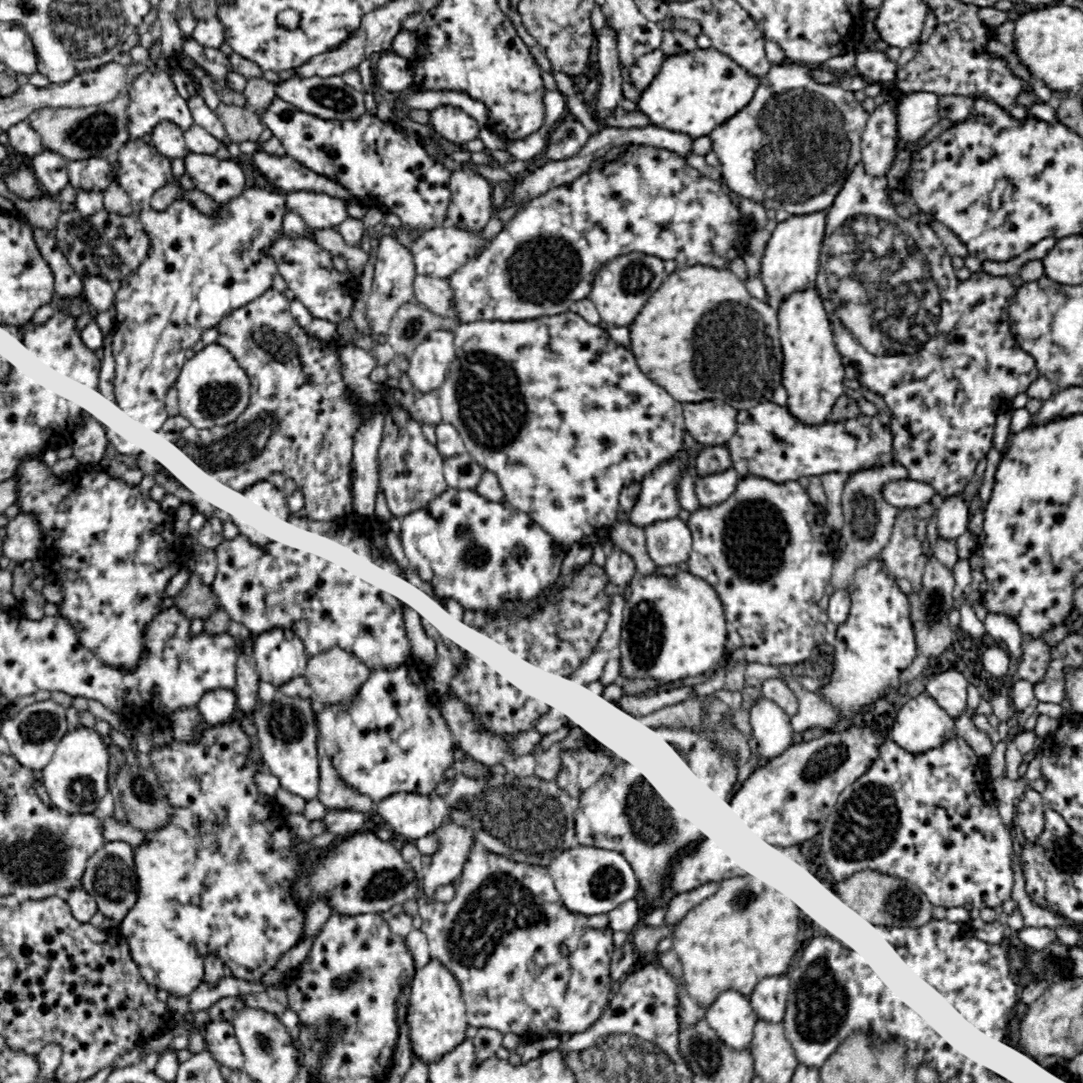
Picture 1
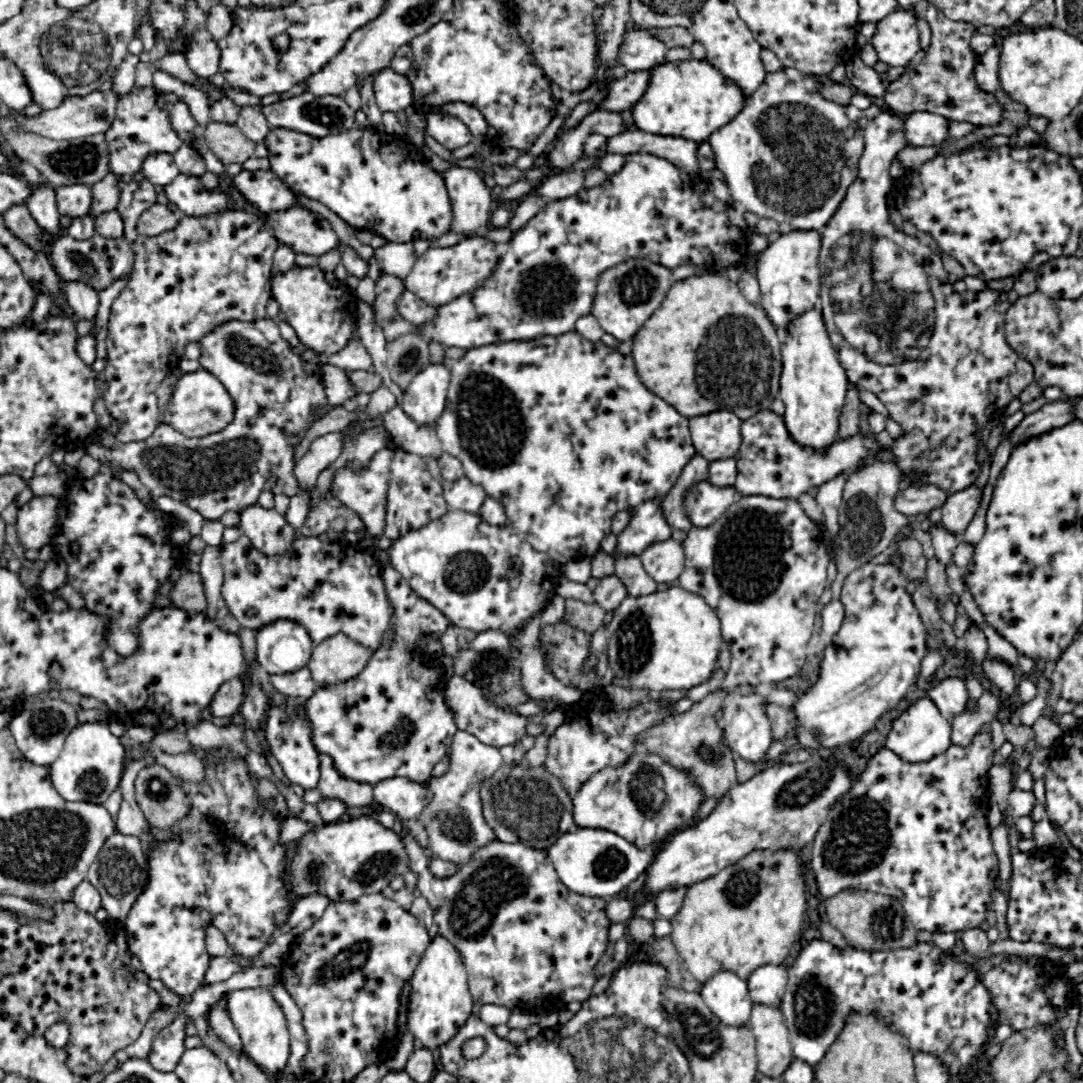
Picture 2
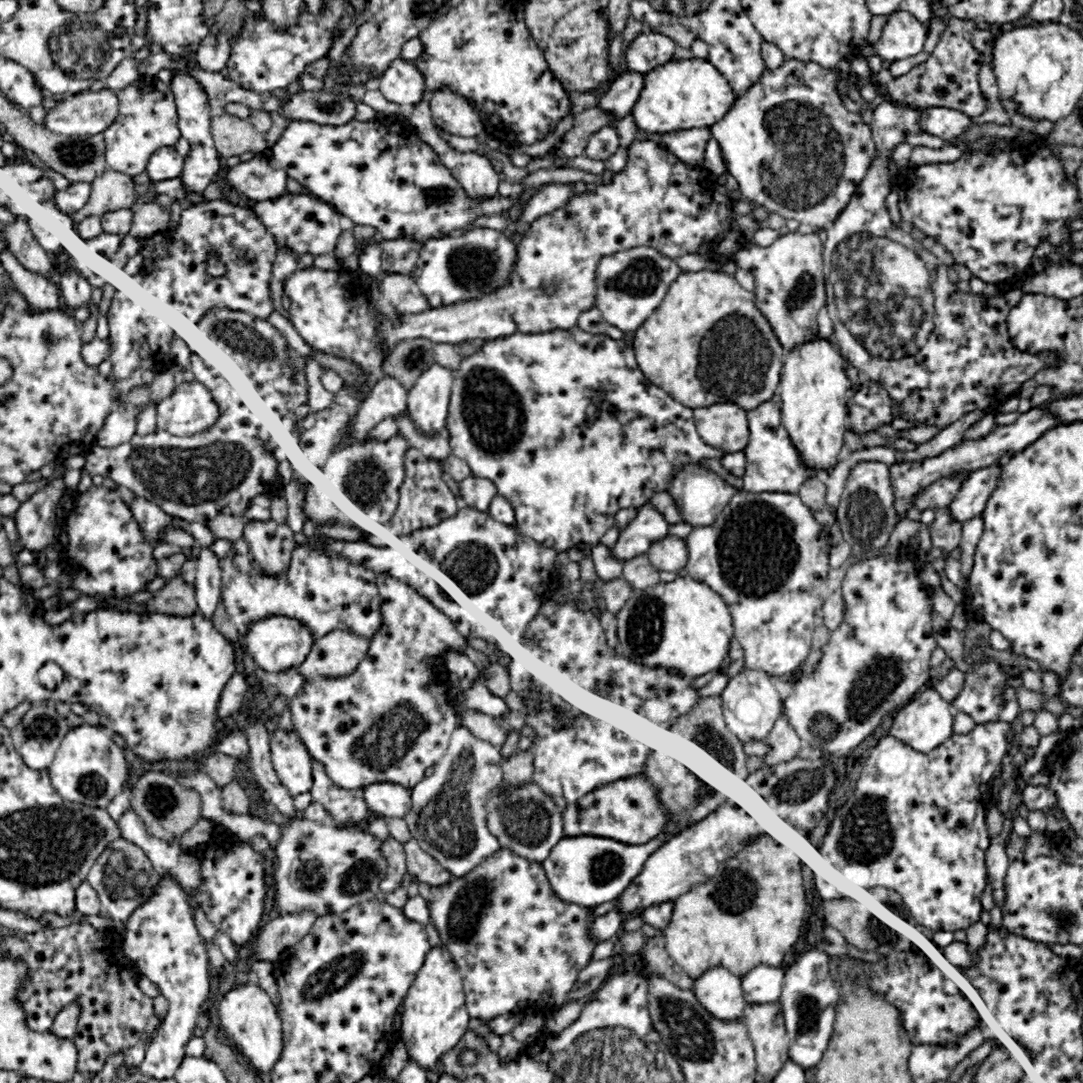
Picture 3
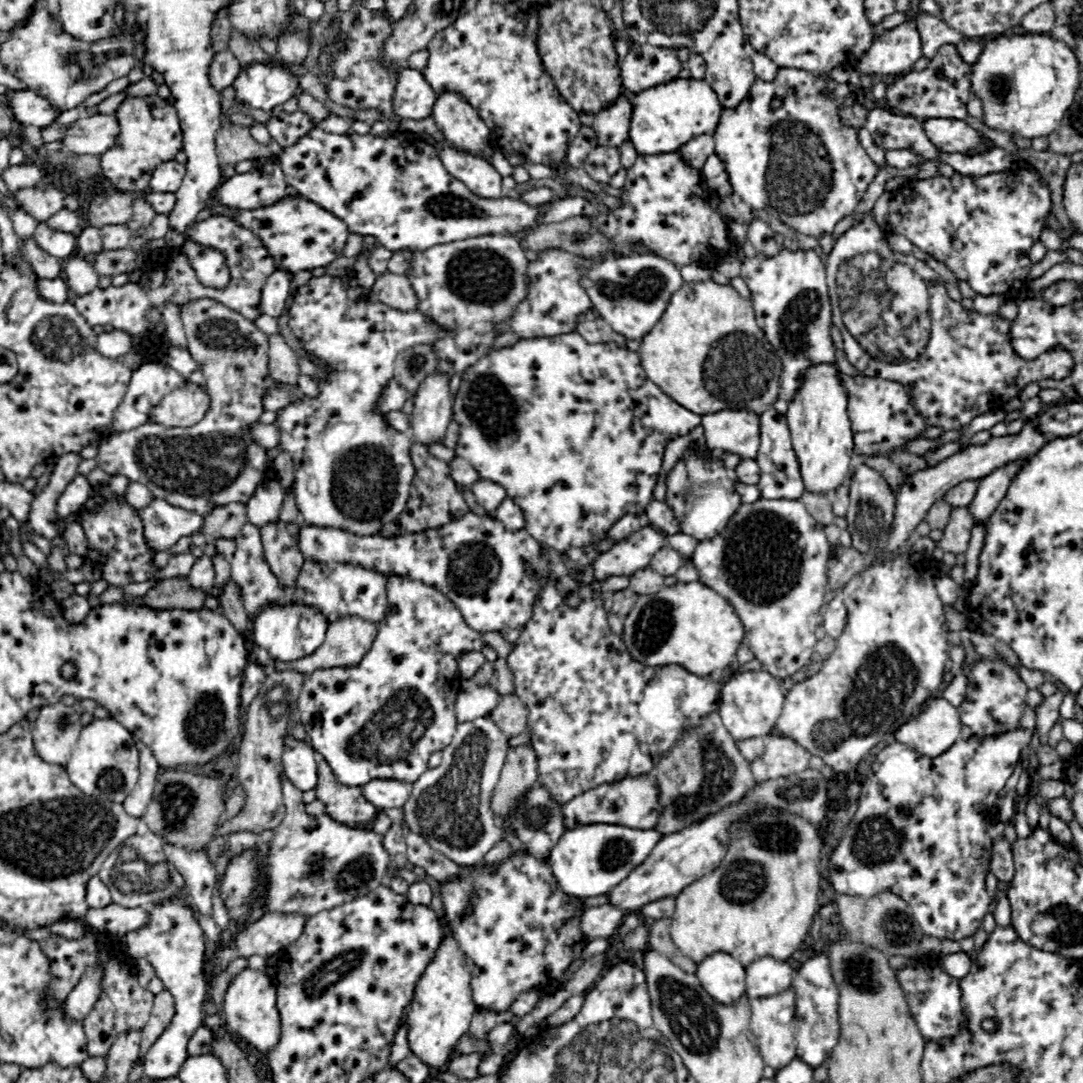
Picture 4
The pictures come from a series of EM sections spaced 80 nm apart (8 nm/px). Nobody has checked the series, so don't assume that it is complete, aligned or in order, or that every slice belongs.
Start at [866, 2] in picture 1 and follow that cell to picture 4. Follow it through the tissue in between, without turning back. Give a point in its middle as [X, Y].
[880, 3]

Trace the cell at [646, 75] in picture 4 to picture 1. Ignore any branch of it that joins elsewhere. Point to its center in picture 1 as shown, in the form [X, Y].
[636, 36]

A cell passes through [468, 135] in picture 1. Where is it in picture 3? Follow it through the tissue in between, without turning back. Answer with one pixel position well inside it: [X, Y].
[452, 112]

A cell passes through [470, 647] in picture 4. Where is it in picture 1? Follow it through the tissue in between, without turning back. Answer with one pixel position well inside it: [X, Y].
[392, 737]

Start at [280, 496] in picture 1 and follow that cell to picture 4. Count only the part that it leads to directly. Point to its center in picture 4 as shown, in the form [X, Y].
[281, 542]

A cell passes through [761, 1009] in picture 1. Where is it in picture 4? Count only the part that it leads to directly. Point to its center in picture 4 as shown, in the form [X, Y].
[769, 977]

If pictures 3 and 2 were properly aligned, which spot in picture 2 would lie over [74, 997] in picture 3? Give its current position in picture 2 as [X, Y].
[75, 996]

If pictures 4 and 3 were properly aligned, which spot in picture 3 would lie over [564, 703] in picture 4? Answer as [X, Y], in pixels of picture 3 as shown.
[553, 713]

